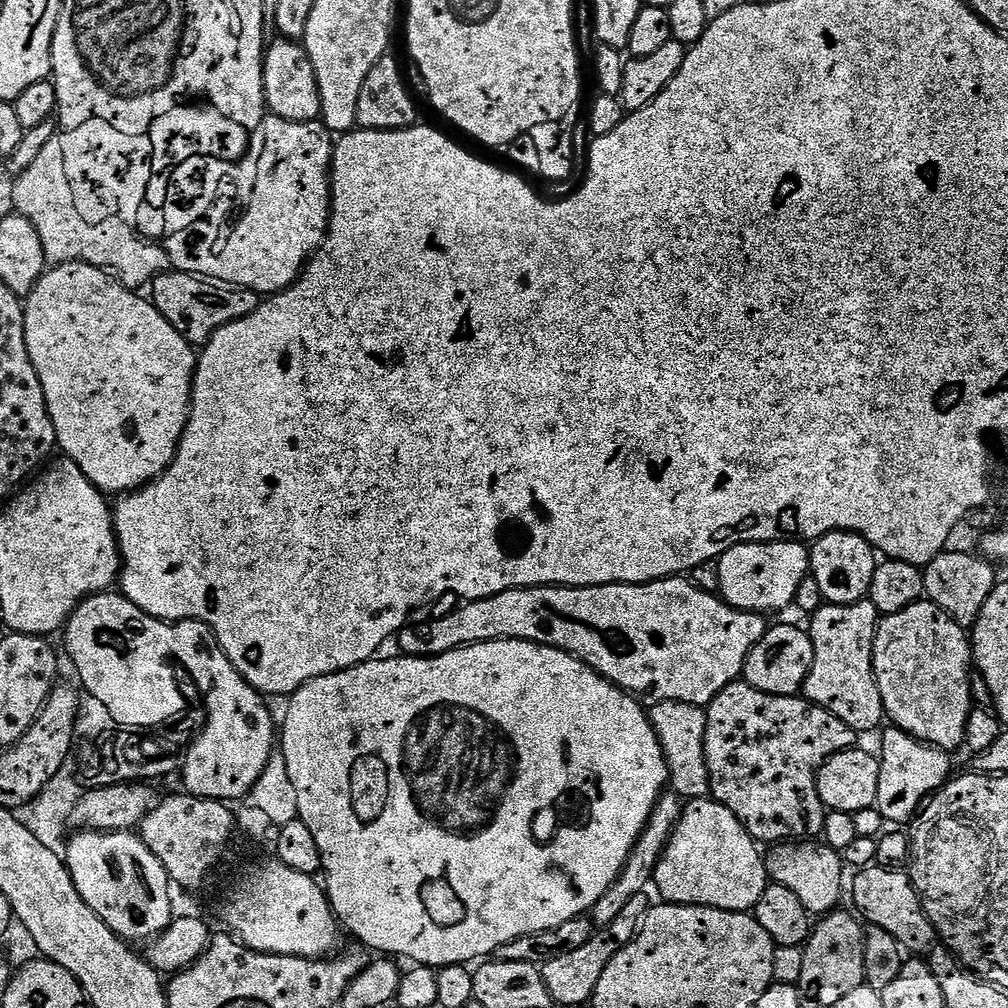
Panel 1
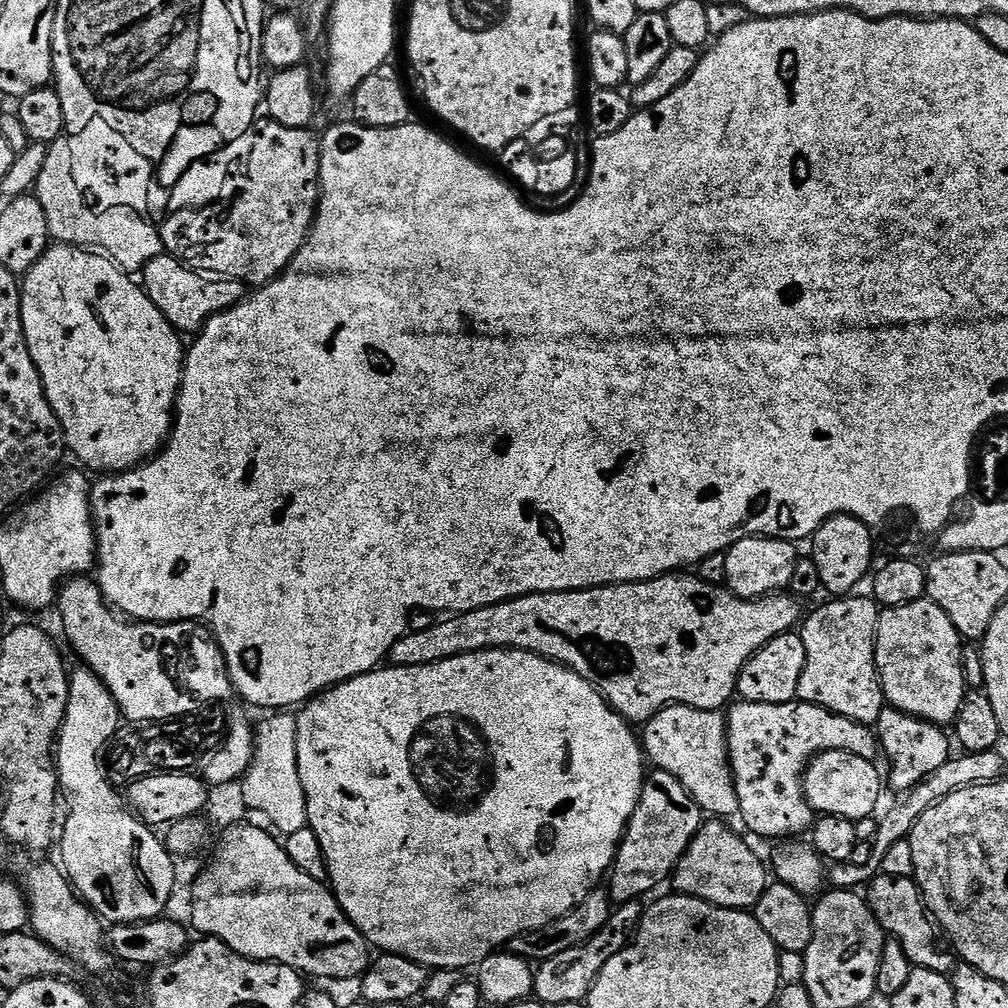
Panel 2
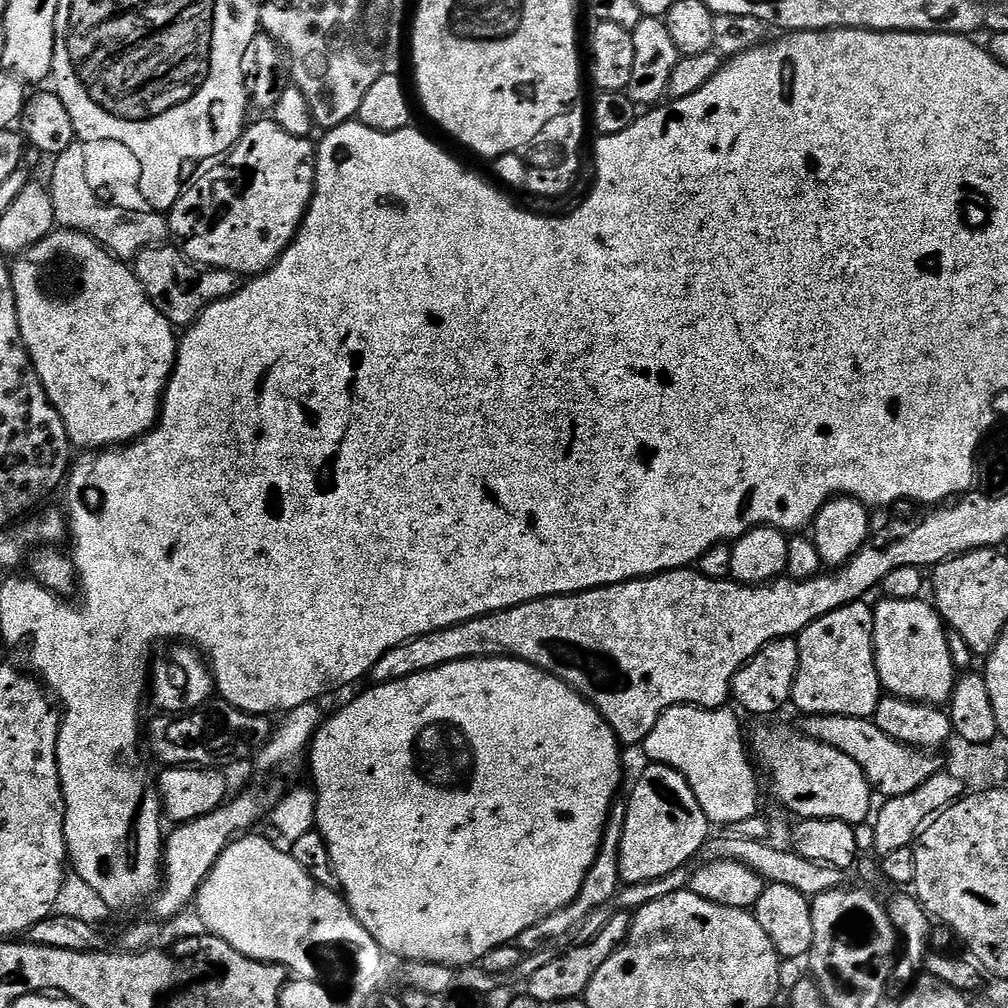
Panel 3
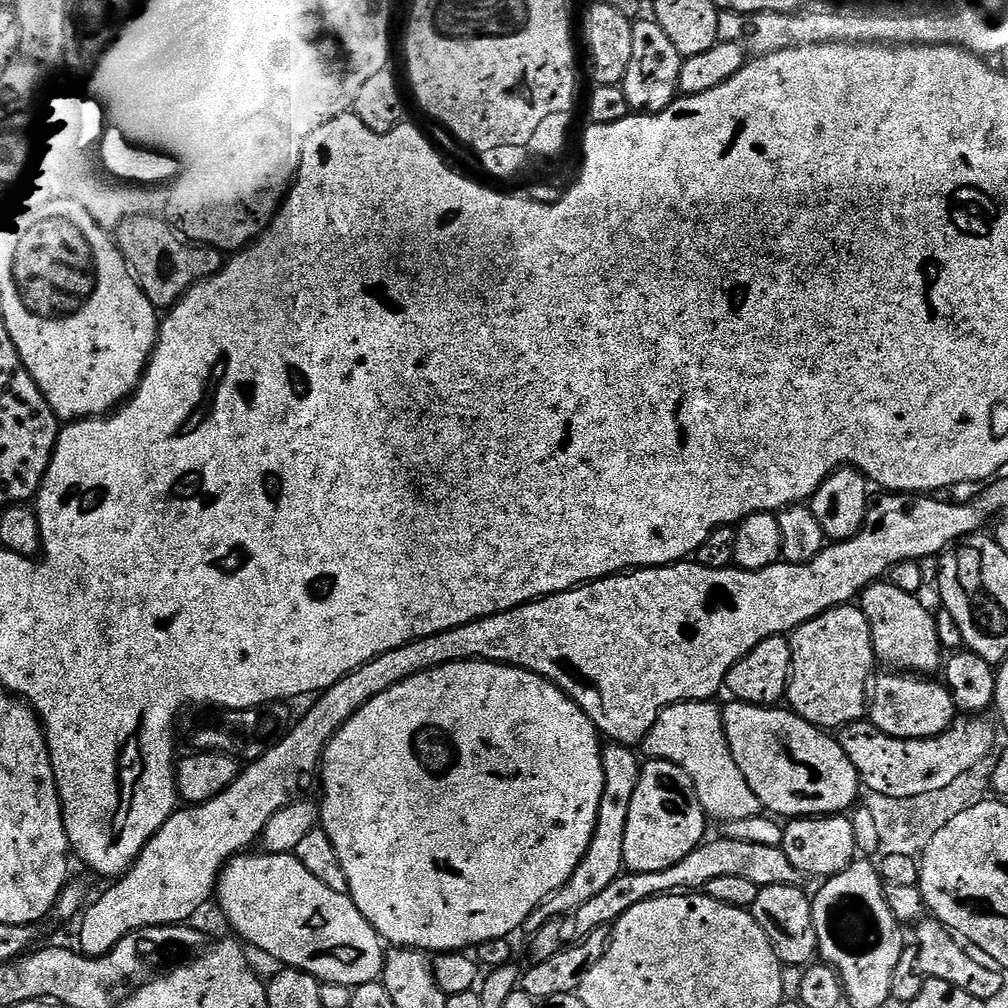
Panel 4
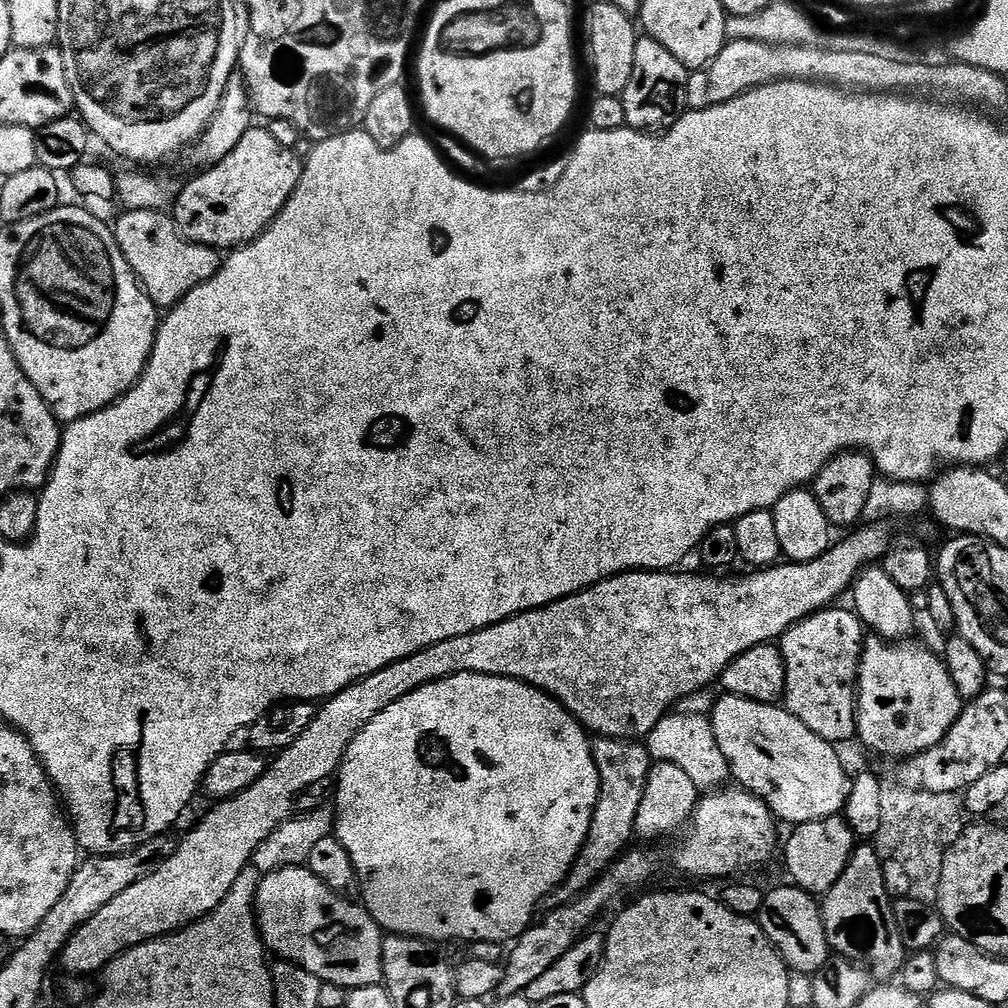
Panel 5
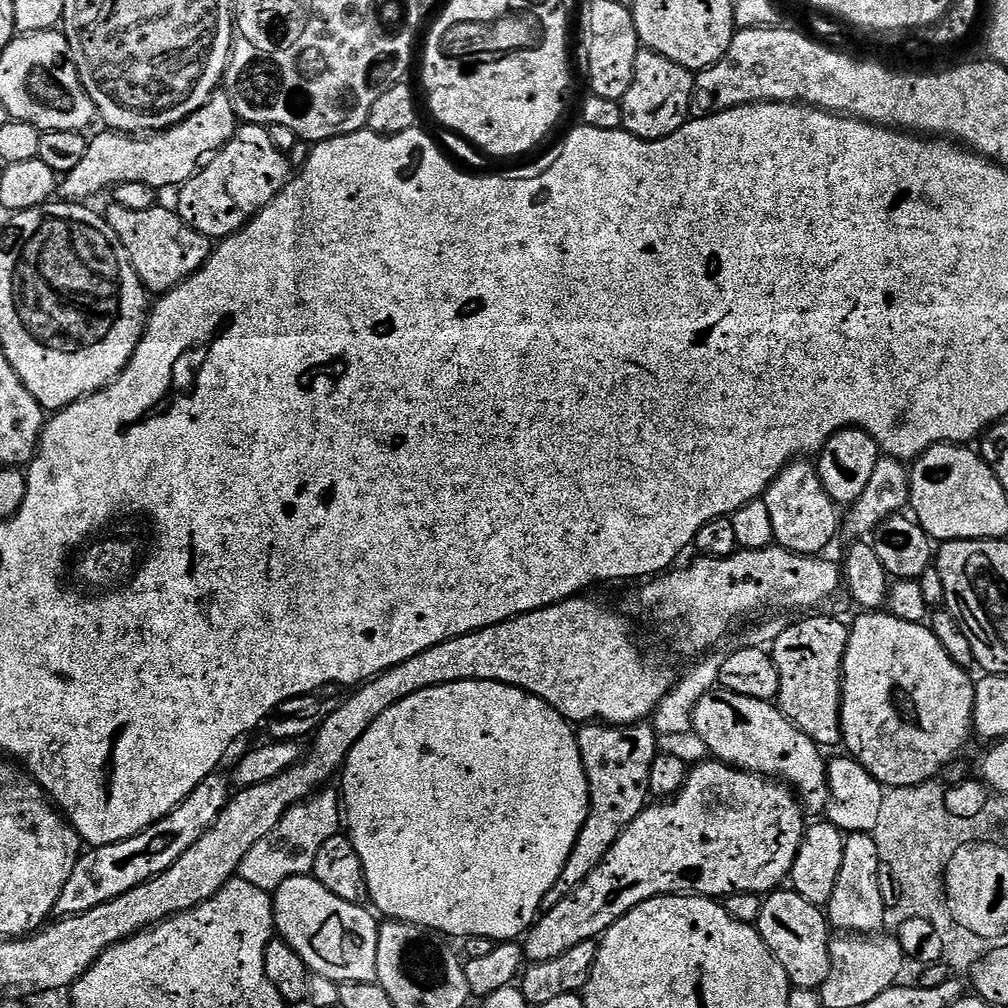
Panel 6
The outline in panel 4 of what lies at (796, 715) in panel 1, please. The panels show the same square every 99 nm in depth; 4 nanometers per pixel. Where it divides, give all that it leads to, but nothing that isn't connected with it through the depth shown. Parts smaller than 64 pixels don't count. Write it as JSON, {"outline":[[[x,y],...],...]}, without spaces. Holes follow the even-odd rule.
{"outline":[[[980,714],[973,715],[971,718],[953,719],[951,728],[944,731],[941,736],[931,736],[925,740],[903,740],[902,738],[894,738],[893,736],[885,734],[885,732],[879,732],[879,730],[877,730],[877,728],[870,722],[861,722],[858,724],[847,724],[844,728],[839,729],[838,739],[842,746],[842,750],[846,750],[846,758],[850,758],[850,762],[854,762],[854,770],[858,770],[861,785],[863,785],[868,792],[873,792],[874,794],[886,794],[886,798],[894,798],[895,800],[901,800],[902,798],[918,798],[922,794],[934,794],[935,792],[946,790],[952,782],[957,781],[958,778],[961,778],[961,776],[968,771],[981,767],[981,765],[985,763],[984,759],[986,759],[988,755],[990,755],[989,757],[993,755],[992,747],[996,744],[997,729],[994,727],[994,724],[994,729],[992,729],[991,722],[984,719],[988,718],[985,718]]]}

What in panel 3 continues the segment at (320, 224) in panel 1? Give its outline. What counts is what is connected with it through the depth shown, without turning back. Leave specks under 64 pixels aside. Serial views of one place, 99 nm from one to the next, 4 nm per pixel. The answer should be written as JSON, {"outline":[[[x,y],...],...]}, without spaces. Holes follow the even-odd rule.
{"outline":[[[271,118],[260,120],[257,124],[249,123],[244,130],[248,140],[236,148],[236,156],[228,160],[228,165],[220,168],[220,184],[233,184],[236,187],[234,203],[228,204],[227,209],[224,209],[224,204],[220,204],[220,208],[202,210],[200,204],[212,204],[212,200],[200,200],[200,188],[196,188],[188,200],[180,200],[180,208],[176,208],[175,215],[172,214],[170,236],[184,257],[193,264],[205,269],[221,268],[236,273],[237,277],[251,278],[261,276],[280,259],[304,220],[304,213],[310,203],[310,176],[304,173],[302,165],[296,163],[307,150],[309,141],[294,134],[286,134],[286,130],[282,130],[282,126],[278,126]]]}

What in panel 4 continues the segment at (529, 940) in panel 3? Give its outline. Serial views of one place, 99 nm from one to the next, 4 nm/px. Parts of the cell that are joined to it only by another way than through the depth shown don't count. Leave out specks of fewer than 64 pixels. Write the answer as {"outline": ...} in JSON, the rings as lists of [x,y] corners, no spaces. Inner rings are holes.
{"outline":[[[615,742],[609,743],[603,749],[604,793],[602,802],[598,806],[598,822],[590,846],[569,880],[526,918],[523,926],[525,933],[535,934],[547,923],[554,922],[560,917],[573,915],[580,907],[585,906],[586,902],[602,893],[602,890],[610,886],[625,871],[626,820],[630,818],[630,802],[634,802],[634,790],[638,790],[638,778],[642,767],[641,757],[639,755],[636,757],[632,752],[635,751],[631,747]]]}

